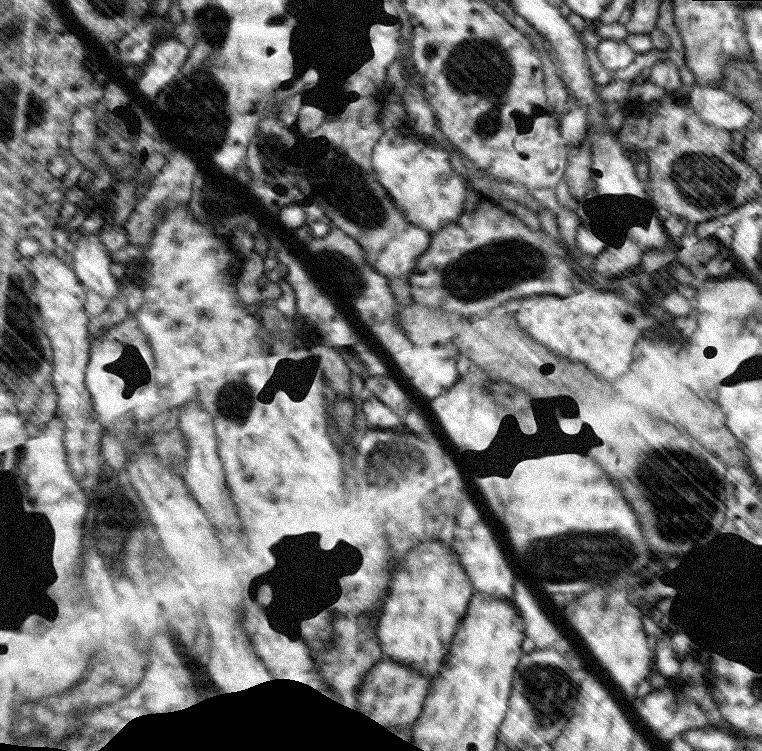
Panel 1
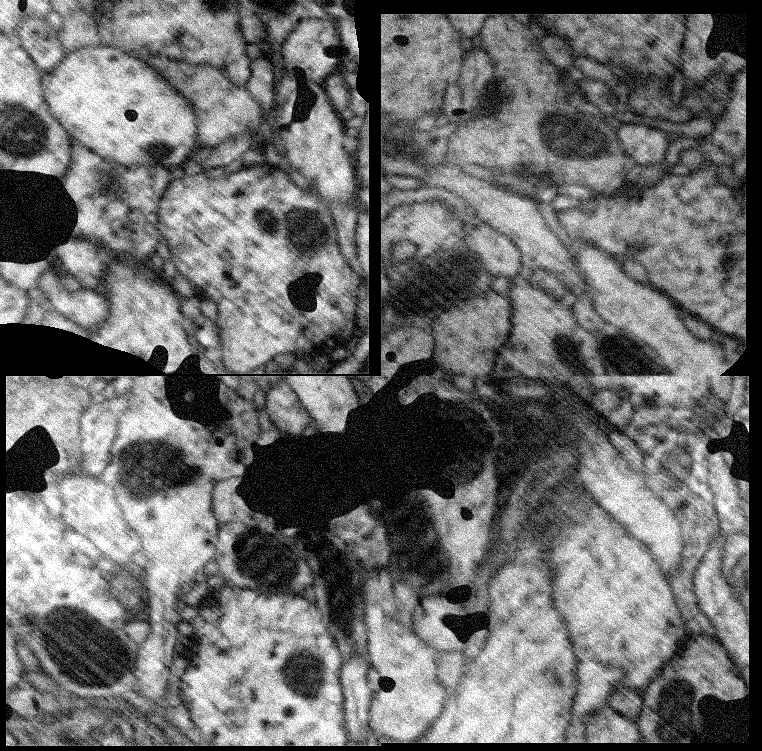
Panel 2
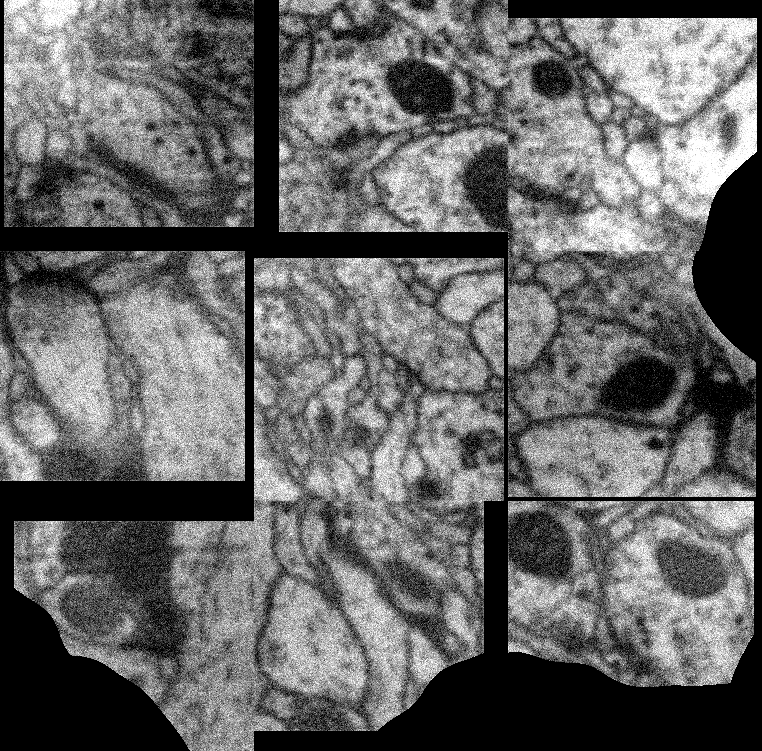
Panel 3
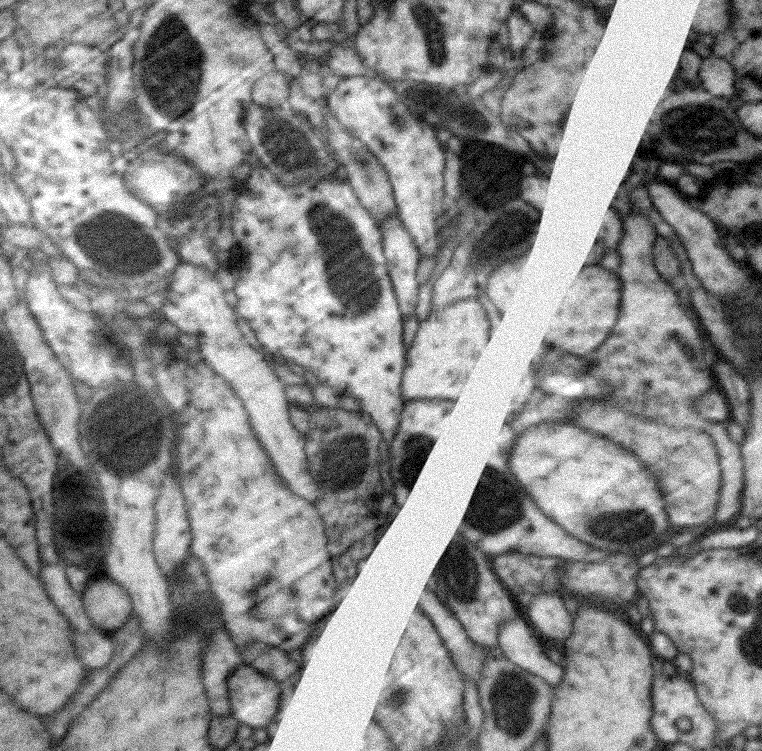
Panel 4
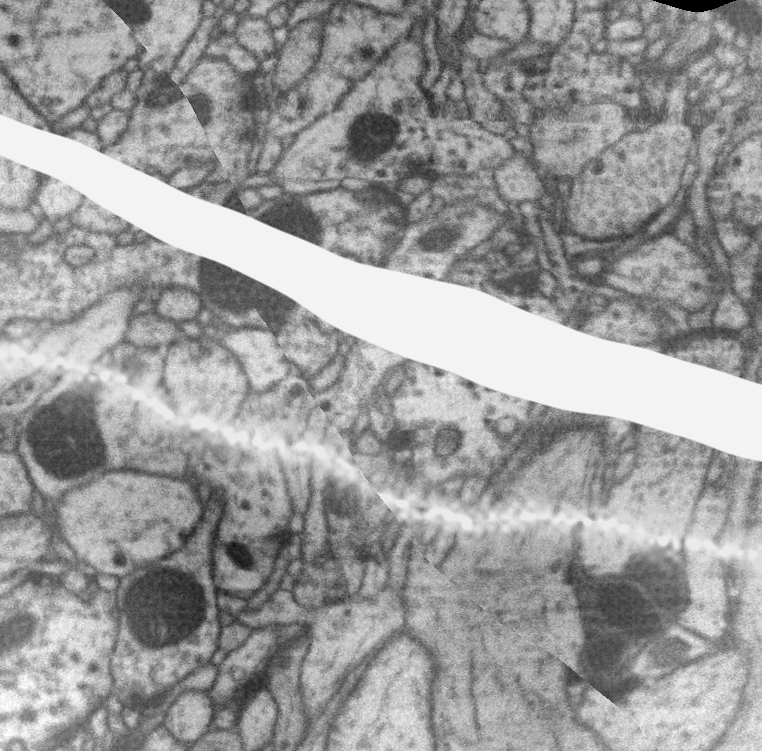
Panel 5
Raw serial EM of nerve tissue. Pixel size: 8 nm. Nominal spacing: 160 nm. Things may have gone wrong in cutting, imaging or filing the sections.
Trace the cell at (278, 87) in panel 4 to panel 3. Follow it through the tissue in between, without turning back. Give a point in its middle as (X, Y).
(248, 141)

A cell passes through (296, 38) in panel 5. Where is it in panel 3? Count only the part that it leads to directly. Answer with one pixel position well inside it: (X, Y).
(503, 37)

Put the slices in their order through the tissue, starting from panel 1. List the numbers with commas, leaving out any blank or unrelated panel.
1, 4, 2, 5, 3

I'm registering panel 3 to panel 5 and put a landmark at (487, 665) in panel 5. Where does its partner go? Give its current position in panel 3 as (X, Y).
(234, 630)

